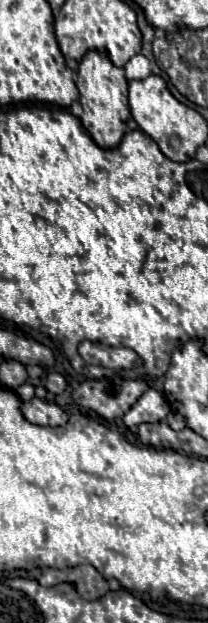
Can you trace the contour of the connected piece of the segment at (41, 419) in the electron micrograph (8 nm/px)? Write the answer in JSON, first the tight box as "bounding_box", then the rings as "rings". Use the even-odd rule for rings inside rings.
{"bounding_box":[22,398,68,426],"rings":[[[32,398],[22,404],[24,418],[38,426],[64,426],[68,422],[68,414],[54,402],[46,402],[40,398]]]}

